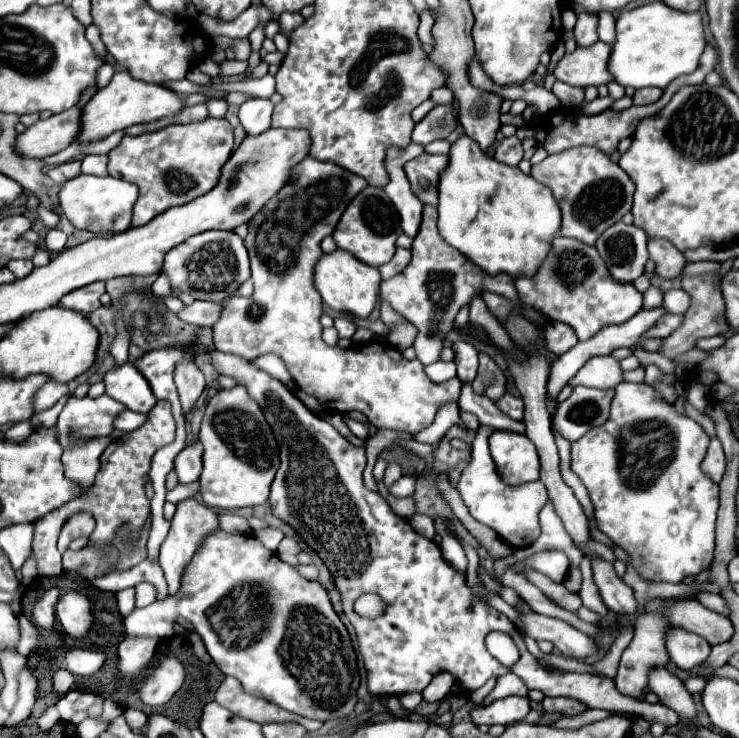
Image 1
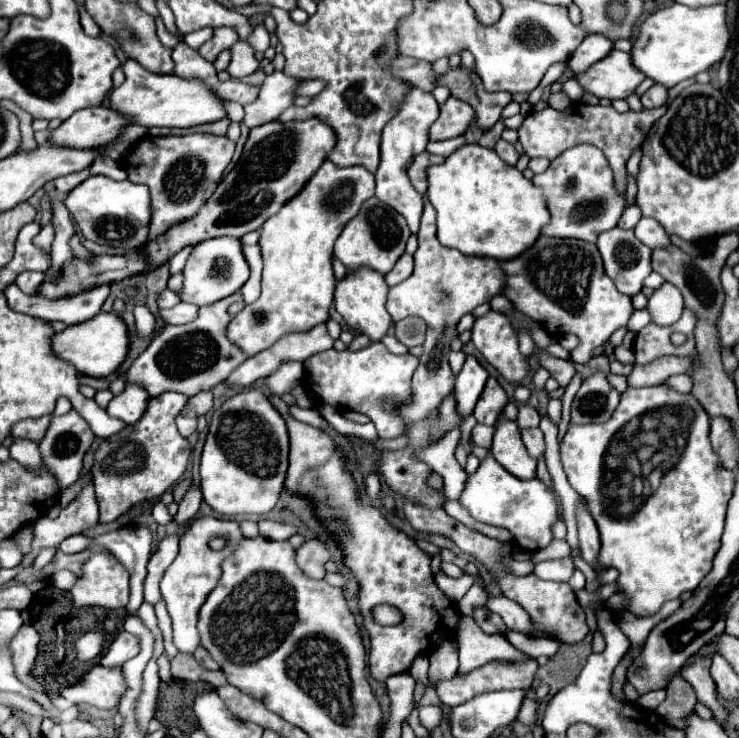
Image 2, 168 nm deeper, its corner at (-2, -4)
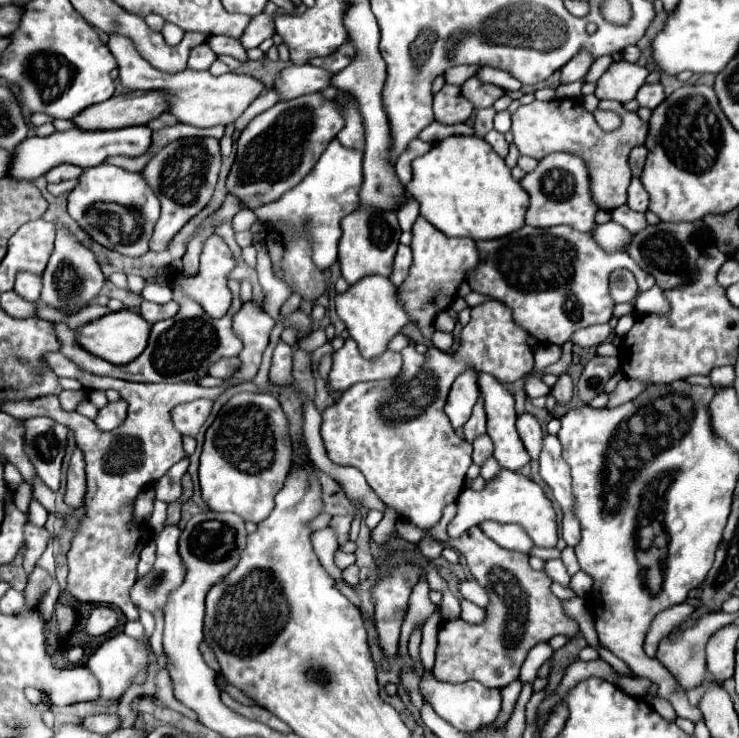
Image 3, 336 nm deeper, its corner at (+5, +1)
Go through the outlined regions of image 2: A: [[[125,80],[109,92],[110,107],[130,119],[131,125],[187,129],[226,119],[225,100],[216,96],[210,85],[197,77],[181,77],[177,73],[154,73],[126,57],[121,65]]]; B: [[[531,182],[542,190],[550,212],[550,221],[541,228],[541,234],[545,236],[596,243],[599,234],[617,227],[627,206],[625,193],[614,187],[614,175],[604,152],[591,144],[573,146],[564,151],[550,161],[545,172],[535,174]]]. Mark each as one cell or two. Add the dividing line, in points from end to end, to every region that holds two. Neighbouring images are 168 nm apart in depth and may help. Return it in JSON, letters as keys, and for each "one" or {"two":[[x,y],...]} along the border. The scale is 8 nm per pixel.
{"A":"one","B":"one"}

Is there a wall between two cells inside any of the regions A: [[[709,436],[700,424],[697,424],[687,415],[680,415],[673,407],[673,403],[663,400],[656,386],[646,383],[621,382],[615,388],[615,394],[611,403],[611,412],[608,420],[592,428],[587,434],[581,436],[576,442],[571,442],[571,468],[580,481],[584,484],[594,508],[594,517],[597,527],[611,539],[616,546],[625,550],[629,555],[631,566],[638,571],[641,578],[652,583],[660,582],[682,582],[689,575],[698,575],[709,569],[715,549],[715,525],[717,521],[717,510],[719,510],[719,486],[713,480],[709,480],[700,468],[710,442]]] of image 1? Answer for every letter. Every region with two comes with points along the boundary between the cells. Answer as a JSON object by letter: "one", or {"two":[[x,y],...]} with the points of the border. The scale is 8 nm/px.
{"A":"one"}

